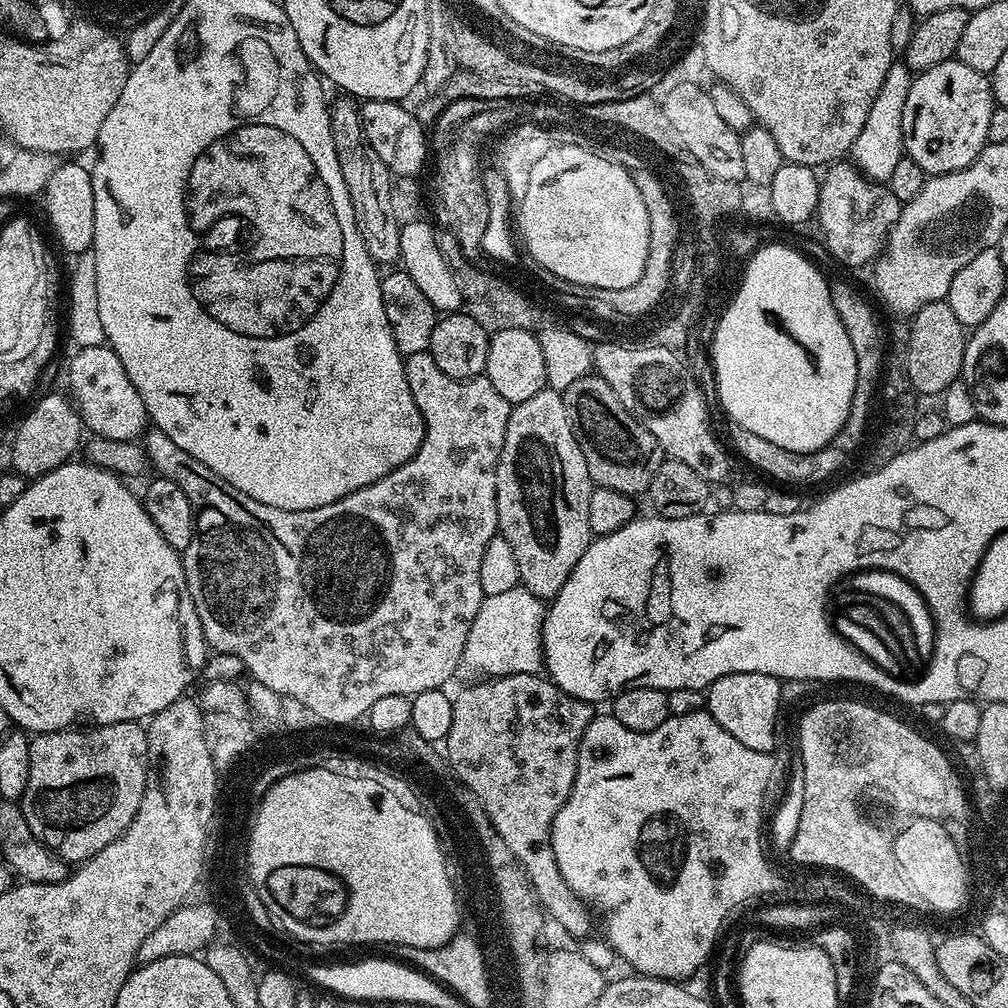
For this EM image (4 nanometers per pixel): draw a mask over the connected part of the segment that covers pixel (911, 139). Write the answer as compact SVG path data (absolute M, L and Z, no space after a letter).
M953 58L913 75L910 94L906 94L906 106L902 109L902 138L907 159L918 162L928 176L941 176L970 166L988 143L993 107L991 79L978 70L970 70L961 60Z

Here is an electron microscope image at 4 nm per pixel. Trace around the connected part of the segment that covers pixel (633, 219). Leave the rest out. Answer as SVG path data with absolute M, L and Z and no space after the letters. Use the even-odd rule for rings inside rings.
M549 147L549 152L541 151L536 157L538 166L536 173L530 178L528 200L522 202L522 220L518 224L519 235L527 234L528 240L523 244L533 261L539 261L541 267L560 280L568 283L580 284L582 287L604 287L610 290L619 290L622 287L633 286L638 278L642 277L643 267L646 266L648 243L650 242L650 222L647 218L646 205L639 194L639 183L633 173L625 169L614 160L602 158L588 149Z

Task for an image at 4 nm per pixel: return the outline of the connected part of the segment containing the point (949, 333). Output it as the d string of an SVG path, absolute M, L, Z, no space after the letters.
M947 299L922 306L911 320L912 325L908 328L908 380L917 388L912 387L920 396L939 397L951 384L961 379L966 329L962 322L958 322L954 310L950 310Z

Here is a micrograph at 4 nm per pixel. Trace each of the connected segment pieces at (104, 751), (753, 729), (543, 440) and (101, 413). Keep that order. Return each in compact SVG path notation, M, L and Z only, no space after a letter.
M127 720L126 722L114 722L113 724L101 724L99 726L88 726L85 732L79 732L79 727L65 728L63 732L42 732L31 737L30 746L30 782L26 782L26 790L22 797L24 817L30 826L30 830L39 840L56 853L65 862L83 862L89 860L98 850L110 846L130 826L134 814L138 814L138 806L142 802L142 794L146 790L148 781L148 733L143 723Z
M735 672L718 678L706 689L708 704L706 710L722 726L722 730L730 730L742 746L750 746L750 750L771 753L776 744L776 719L782 711L780 701L781 681L770 674L757 672Z
M545 386L541 392L534 394L534 398L526 398L526 402L515 405L508 419L496 471L498 532L514 550L514 558L520 567L520 584L543 602L551 601L562 586L566 586L566 578L570 578L574 566L578 566L578 558L586 554L594 539L590 526L590 494L593 487L590 470L586 466L586 458L582 458L563 395Z
M107 343L98 346L76 348L68 364L68 388L85 429L92 436L111 440L136 440L145 435L150 421L148 411L142 402L142 394L134 390L134 382L122 366L122 358L114 354Z

